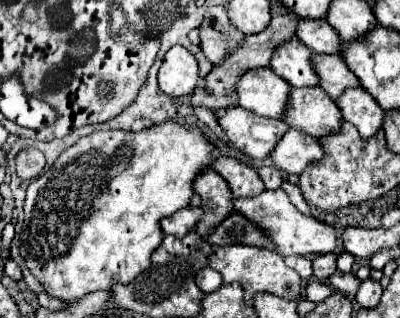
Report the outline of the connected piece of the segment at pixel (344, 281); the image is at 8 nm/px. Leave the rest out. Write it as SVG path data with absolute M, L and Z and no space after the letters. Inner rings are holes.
M336 270L334 276L330 276L328 282L332 284L334 290L338 290L338 292L342 292L342 294L346 294L346 296L354 296L354 294L358 292L358 286L360 286L360 280L358 280L352 272L344 274L344 272L340 272L340 270Z

